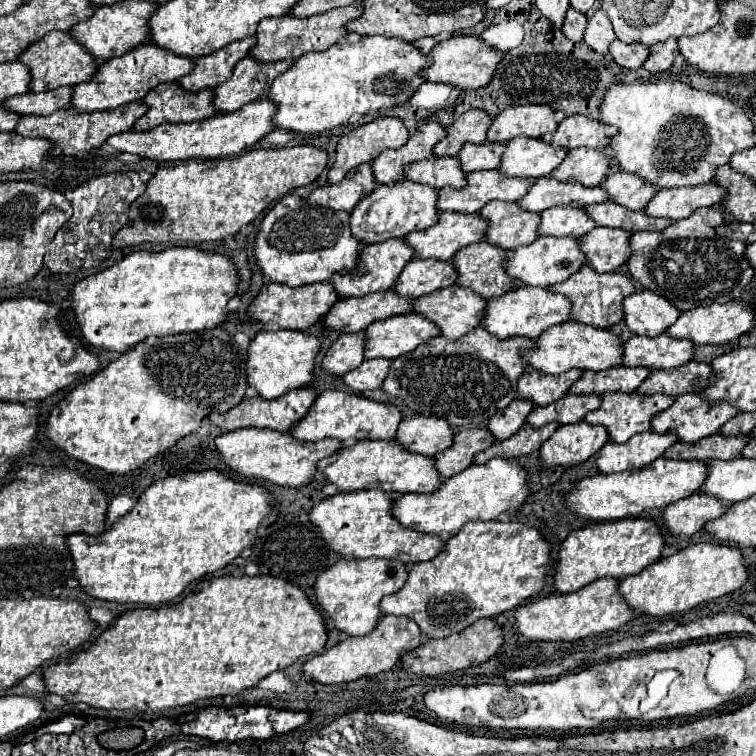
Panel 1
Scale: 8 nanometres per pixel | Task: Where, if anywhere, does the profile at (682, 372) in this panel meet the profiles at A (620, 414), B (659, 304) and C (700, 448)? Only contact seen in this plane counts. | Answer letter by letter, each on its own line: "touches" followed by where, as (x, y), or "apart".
A: touches (656, 393)
B: apart
C: apart

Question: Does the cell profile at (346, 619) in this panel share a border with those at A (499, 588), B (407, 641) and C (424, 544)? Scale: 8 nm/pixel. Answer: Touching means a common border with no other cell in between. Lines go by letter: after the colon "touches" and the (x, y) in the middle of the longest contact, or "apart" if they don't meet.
A: touches (393, 593)
B: touches (365, 634)
C: touches (378, 558)

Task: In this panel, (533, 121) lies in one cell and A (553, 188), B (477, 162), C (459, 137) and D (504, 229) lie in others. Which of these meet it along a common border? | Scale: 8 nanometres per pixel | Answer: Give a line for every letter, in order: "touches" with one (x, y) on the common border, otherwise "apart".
A: apart
B: touches (495, 141)
C: touches (487, 129)
D: apart

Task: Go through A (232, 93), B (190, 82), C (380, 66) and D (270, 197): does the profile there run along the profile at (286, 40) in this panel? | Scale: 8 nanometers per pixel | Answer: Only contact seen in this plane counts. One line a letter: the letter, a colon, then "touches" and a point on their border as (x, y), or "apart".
A: touches (270, 61)
B: touches (254, 46)
C: touches (320, 50)
D: apart

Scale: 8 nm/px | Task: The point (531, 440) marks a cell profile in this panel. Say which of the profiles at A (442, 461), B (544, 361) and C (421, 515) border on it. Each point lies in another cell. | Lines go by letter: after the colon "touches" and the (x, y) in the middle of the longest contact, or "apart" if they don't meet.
A: touches (482, 450)
B: apart
C: touches (494, 458)

